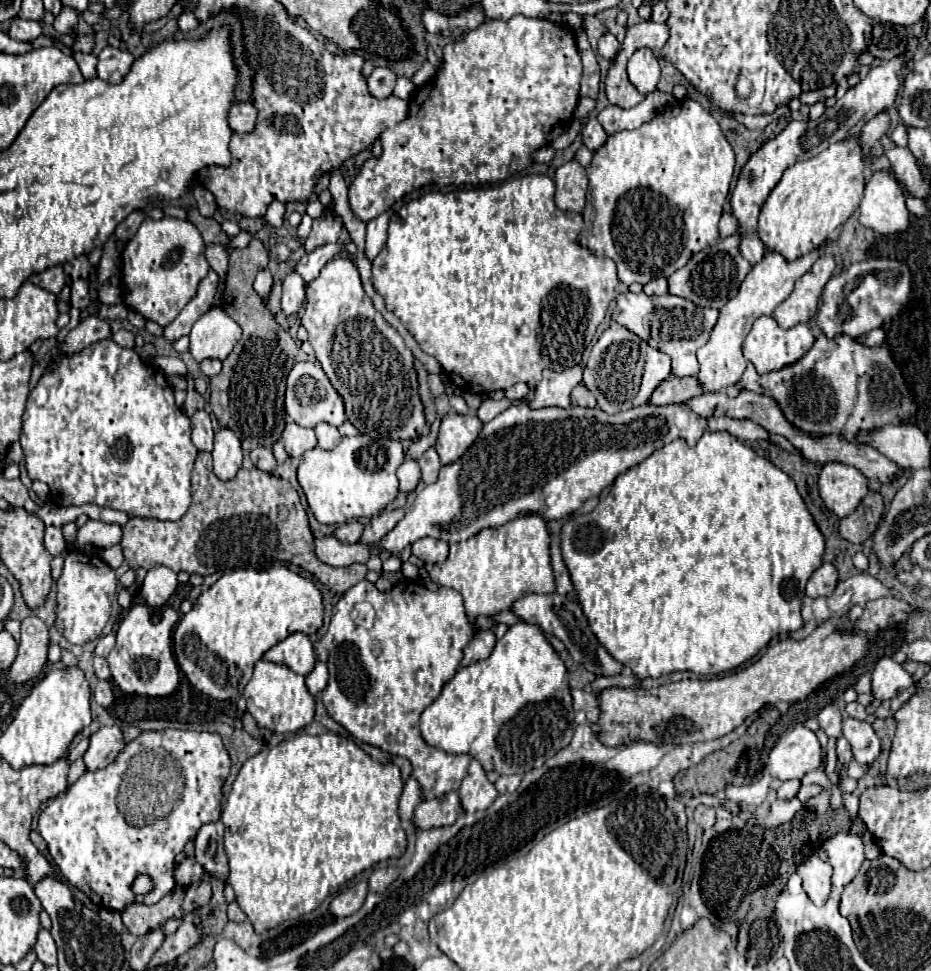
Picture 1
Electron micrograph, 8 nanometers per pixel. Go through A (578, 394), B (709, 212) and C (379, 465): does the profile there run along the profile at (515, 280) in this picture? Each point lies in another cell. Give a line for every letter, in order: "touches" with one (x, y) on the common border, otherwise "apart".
A: apart
B: touches (593, 249)
C: apart

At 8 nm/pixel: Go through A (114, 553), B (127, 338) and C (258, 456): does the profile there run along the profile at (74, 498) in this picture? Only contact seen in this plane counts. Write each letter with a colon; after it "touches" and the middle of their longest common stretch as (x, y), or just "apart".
A: apart
B: touches (120, 345)
C: apart

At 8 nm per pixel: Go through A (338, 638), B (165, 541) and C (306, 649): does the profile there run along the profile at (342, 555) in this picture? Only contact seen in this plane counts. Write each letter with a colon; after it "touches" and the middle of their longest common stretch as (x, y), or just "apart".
A: apart
B: touches (328, 563)
C: apart

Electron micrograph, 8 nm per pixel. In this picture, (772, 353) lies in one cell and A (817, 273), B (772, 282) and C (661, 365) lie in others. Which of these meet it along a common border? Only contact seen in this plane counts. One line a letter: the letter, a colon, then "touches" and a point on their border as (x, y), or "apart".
A: touches (788, 327)
B: touches (748, 333)
C: apart

